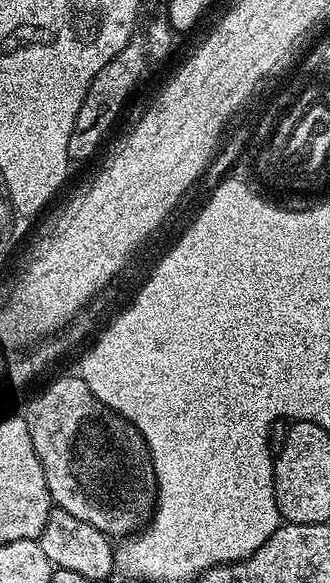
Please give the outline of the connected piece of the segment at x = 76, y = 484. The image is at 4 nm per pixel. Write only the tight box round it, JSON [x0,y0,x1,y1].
[26,375,156,538]

